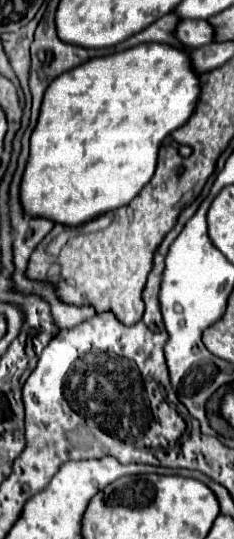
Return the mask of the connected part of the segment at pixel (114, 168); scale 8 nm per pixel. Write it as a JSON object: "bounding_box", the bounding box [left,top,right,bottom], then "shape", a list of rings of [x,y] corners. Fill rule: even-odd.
{"bounding_box":[21,42,201,226],"shape":[[[145,42],[145,44],[133,46],[125,52],[115,52],[115,54],[101,56],[101,58],[91,58],[89,62],[61,74],[61,78],[55,78],[45,92],[39,122],[37,122],[37,128],[33,130],[33,134],[31,134],[29,162],[27,162],[23,182],[21,182],[21,204],[25,208],[25,214],[27,216],[43,216],[43,218],[49,218],[57,224],[79,226],[79,224],[85,224],[85,222],[89,222],[89,220],[93,220],[93,218],[97,218],[97,216],[101,216],[109,210],[127,206],[143,190],[143,186],[149,182],[149,178],[153,178],[155,168],[157,168],[157,154],[159,154],[161,142],[173,130],[185,126],[185,122],[189,120],[189,116],[197,108],[199,96],[201,96],[199,74],[193,74],[193,70],[189,70],[189,52],[173,48],[169,44],[159,44],[159,42]]]}

